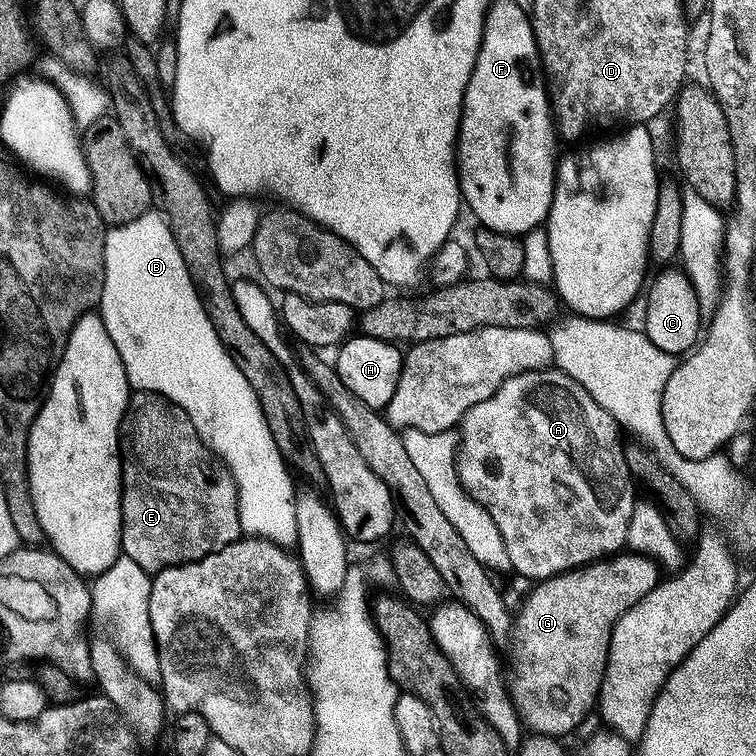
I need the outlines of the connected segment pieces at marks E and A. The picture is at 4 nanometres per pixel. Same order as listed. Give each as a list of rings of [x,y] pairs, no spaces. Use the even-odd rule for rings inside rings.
[[[133,391],[128,397],[128,409],[120,423],[120,547],[142,570],[149,574],[179,564],[189,564],[214,554],[235,540],[241,539],[240,503],[236,479],[223,460],[208,447],[203,438],[196,440],[188,416],[156,396],[142,396]]]
[[[552,366],[519,372],[506,378],[506,382],[502,382],[502,386],[494,395],[486,398],[486,402],[478,402],[478,406],[472,406],[460,419],[456,453],[458,476],[465,492],[470,494],[474,502],[480,503],[494,520],[494,525],[502,536],[506,553],[516,572],[520,571],[522,575],[529,576],[532,582],[539,582],[560,572],[569,572],[571,568],[580,568],[584,564],[594,564],[597,560],[617,555],[627,545],[626,530],[630,530],[630,514],[634,514],[638,496],[636,496],[637,485],[634,483],[633,474],[627,468],[624,453],[626,444],[625,441],[620,441],[620,436],[622,437],[622,429],[616,423],[616,419],[606,414],[606,410],[602,410],[602,406],[598,406],[598,402],[590,398],[588,391],[578,382],[574,382],[574,378],[570,378],[565,372]]]

